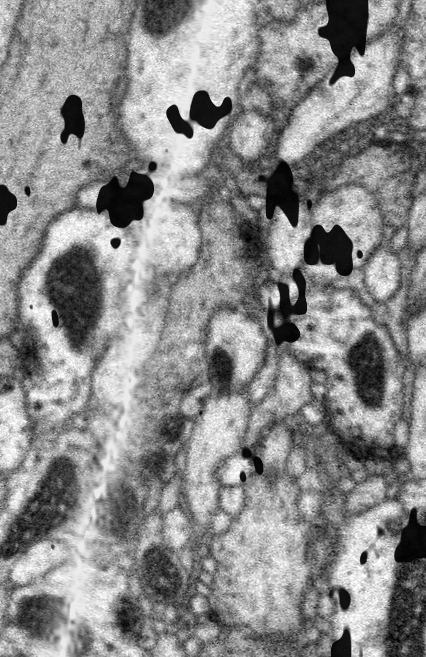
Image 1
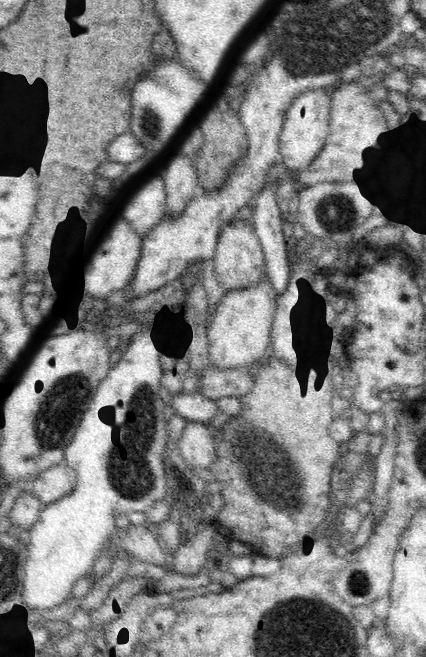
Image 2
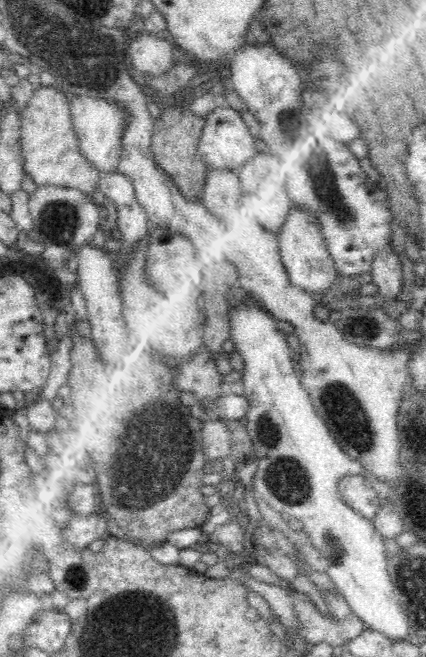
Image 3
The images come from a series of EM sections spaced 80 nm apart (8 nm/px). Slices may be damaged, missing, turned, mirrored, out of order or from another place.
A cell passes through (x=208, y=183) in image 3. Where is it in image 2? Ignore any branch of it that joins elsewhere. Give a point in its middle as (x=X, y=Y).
(x=181, y=182)

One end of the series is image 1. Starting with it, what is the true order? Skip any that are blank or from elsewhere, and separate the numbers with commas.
1, 2, 3

